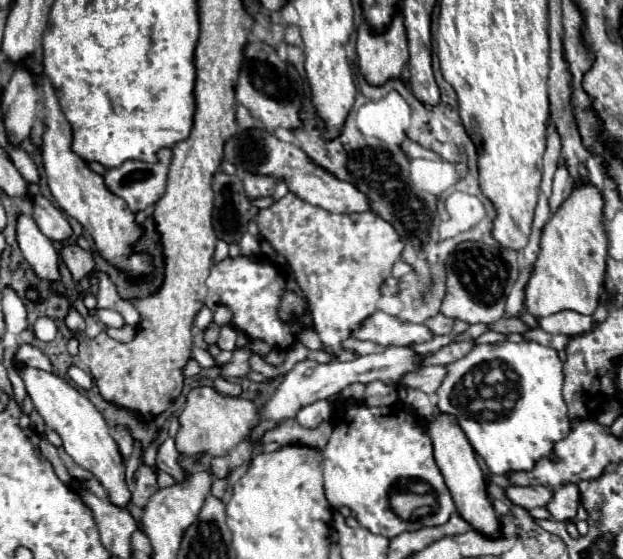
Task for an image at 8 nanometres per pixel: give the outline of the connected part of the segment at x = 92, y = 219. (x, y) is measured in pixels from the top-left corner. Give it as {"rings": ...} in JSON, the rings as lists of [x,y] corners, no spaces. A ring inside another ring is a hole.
{"rings":[[[45,73],[41,75],[39,89],[41,89],[41,107],[39,107],[37,119],[45,125],[39,151],[41,151],[41,161],[43,161],[51,195],[69,217],[75,217],[91,233],[97,249],[109,263],[123,269],[129,277],[137,277],[137,279],[149,277],[153,273],[151,257],[131,251],[131,245],[141,235],[141,229],[133,221],[131,209],[121,197],[115,197],[107,189],[103,177],[91,171],[87,163],[71,149],[71,125],[63,117],[63,111],[59,109],[59,99],[55,97],[55,89]]]}

